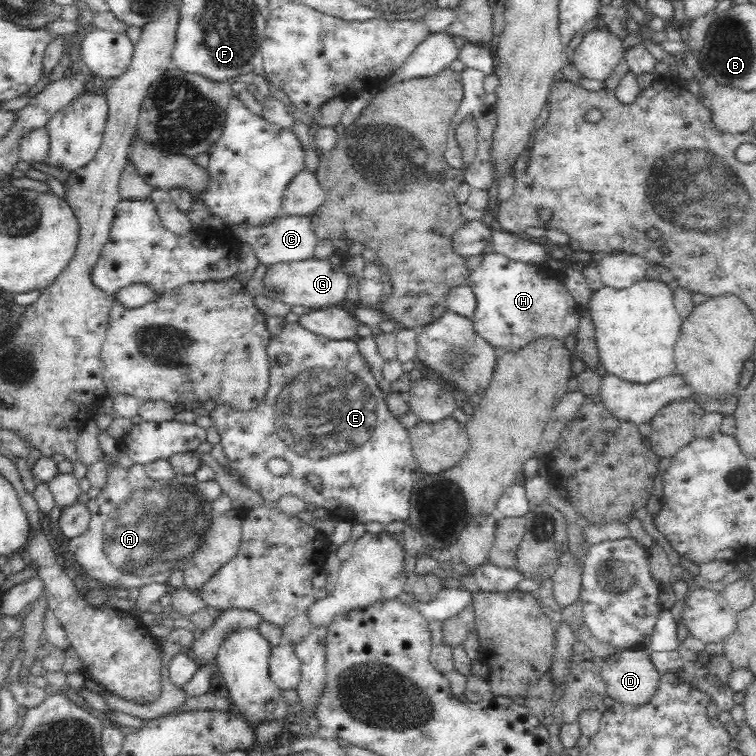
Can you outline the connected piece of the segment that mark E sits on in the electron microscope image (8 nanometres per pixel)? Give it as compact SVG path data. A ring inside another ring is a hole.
M286 323L282 332L278 336L272 336L269 343L266 343L265 351L269 365L268 386L254 408L248 410L234 409L222 401L218 401L214 408L208 411L208 418L212 421L212 428L216 429L220 436L220 444L230 467L240 471L244 477L244 485L252 488L266 500L278 501L284 494L293 494L302 498L306 503L316 504L318 508L324 508L331 516L337 520L362 522L381 522L388 524L394 520L406 519L409 513L409 496L412 485L416 480L421 479L425 474L420 470L415 459L409 429L401 422L399 417L392 414L387 407L384 391L378 386L372 372L368 369L362 355L356 348L356 342L347 340L329 340L322 336L317 336L302 328L298 323ZM272 458L284 458L288 461L291 470L290 474L276 476L267 470L267 462Z

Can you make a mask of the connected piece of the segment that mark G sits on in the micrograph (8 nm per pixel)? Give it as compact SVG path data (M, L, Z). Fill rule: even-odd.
M331 258L275 262L267 264L266 272L262 277L262 296L276 300L288 306L305 306L311 309L334 307L341 300L348 288L348 277L340 266Z

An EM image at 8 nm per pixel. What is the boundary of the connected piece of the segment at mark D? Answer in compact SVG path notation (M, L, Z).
M644 648L616 650L605 660L601 678L605 683L605 693L614 702L642 706L654 696L660 675Z

